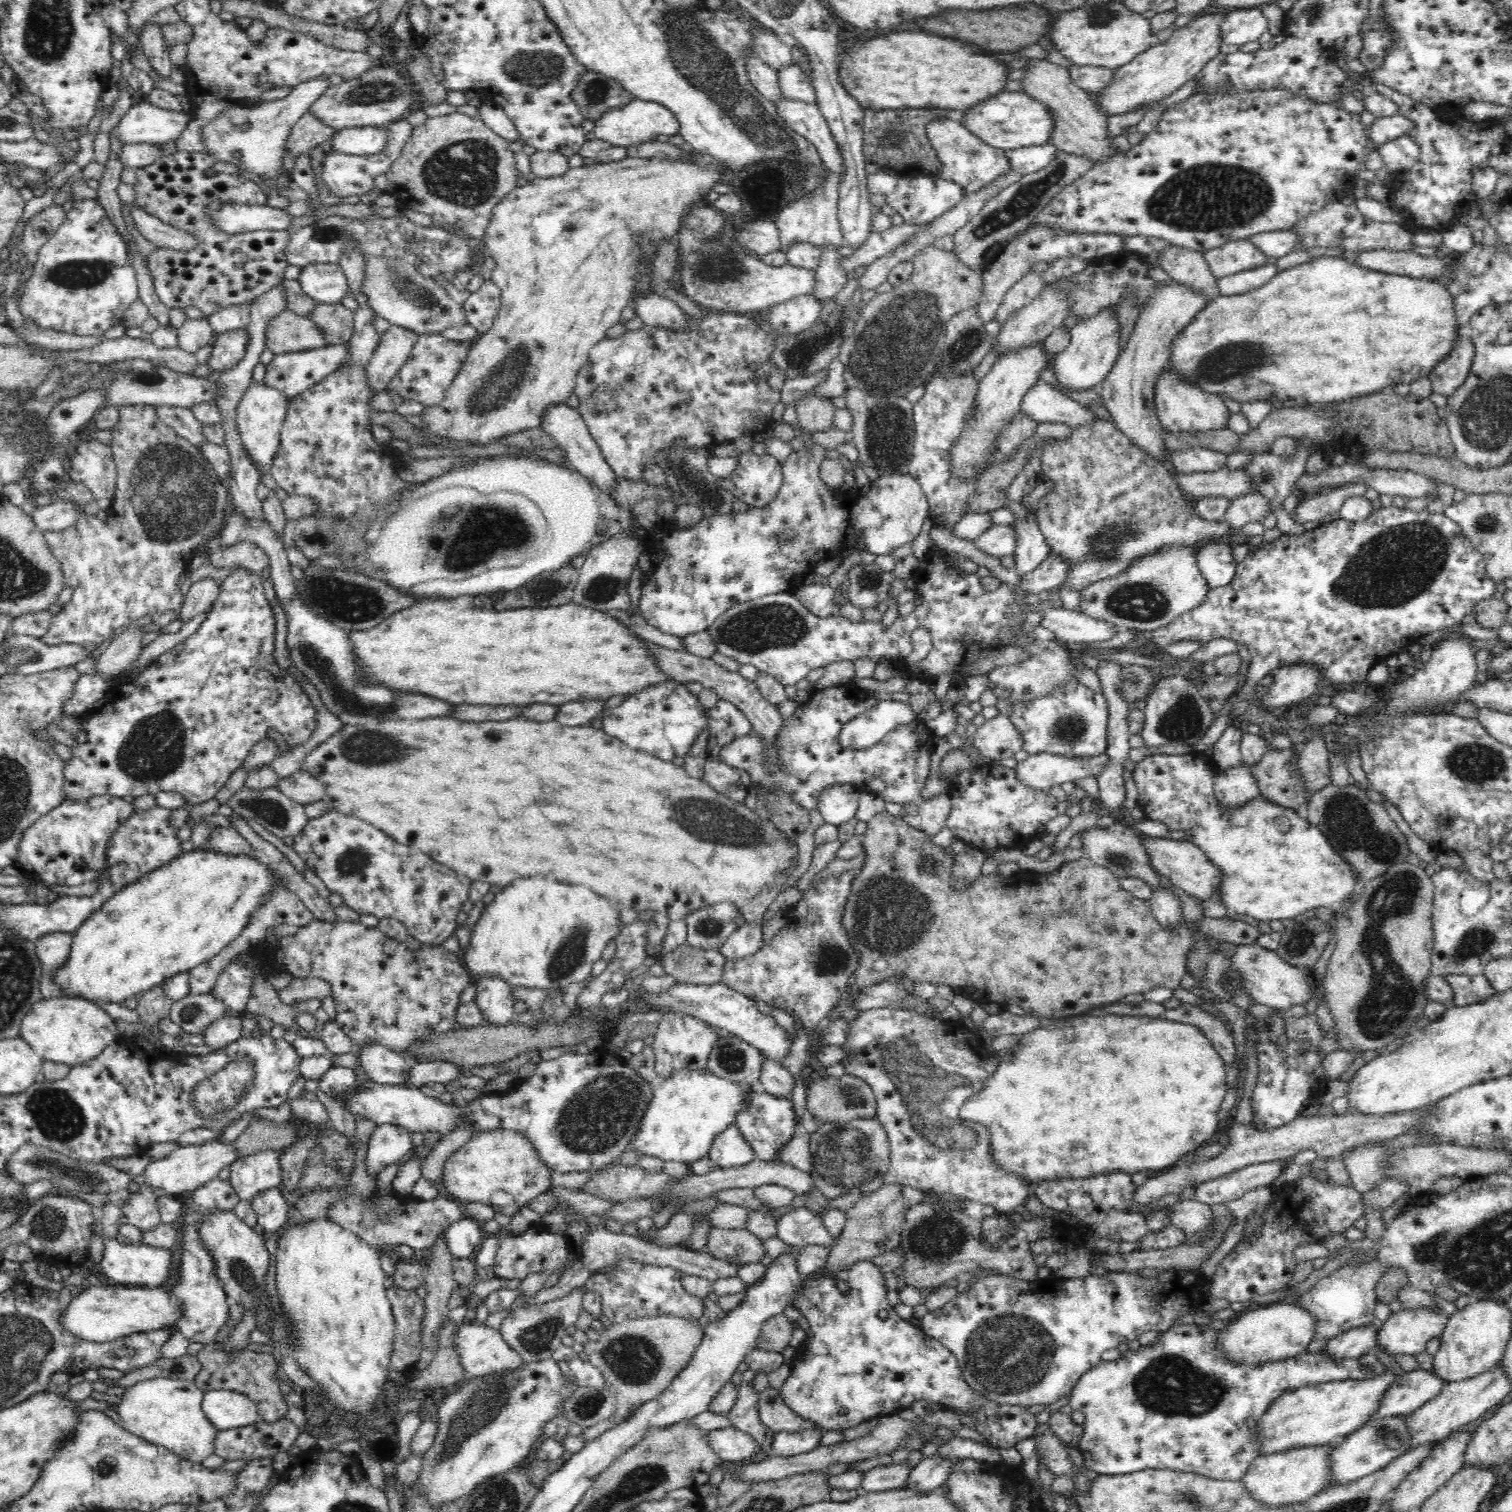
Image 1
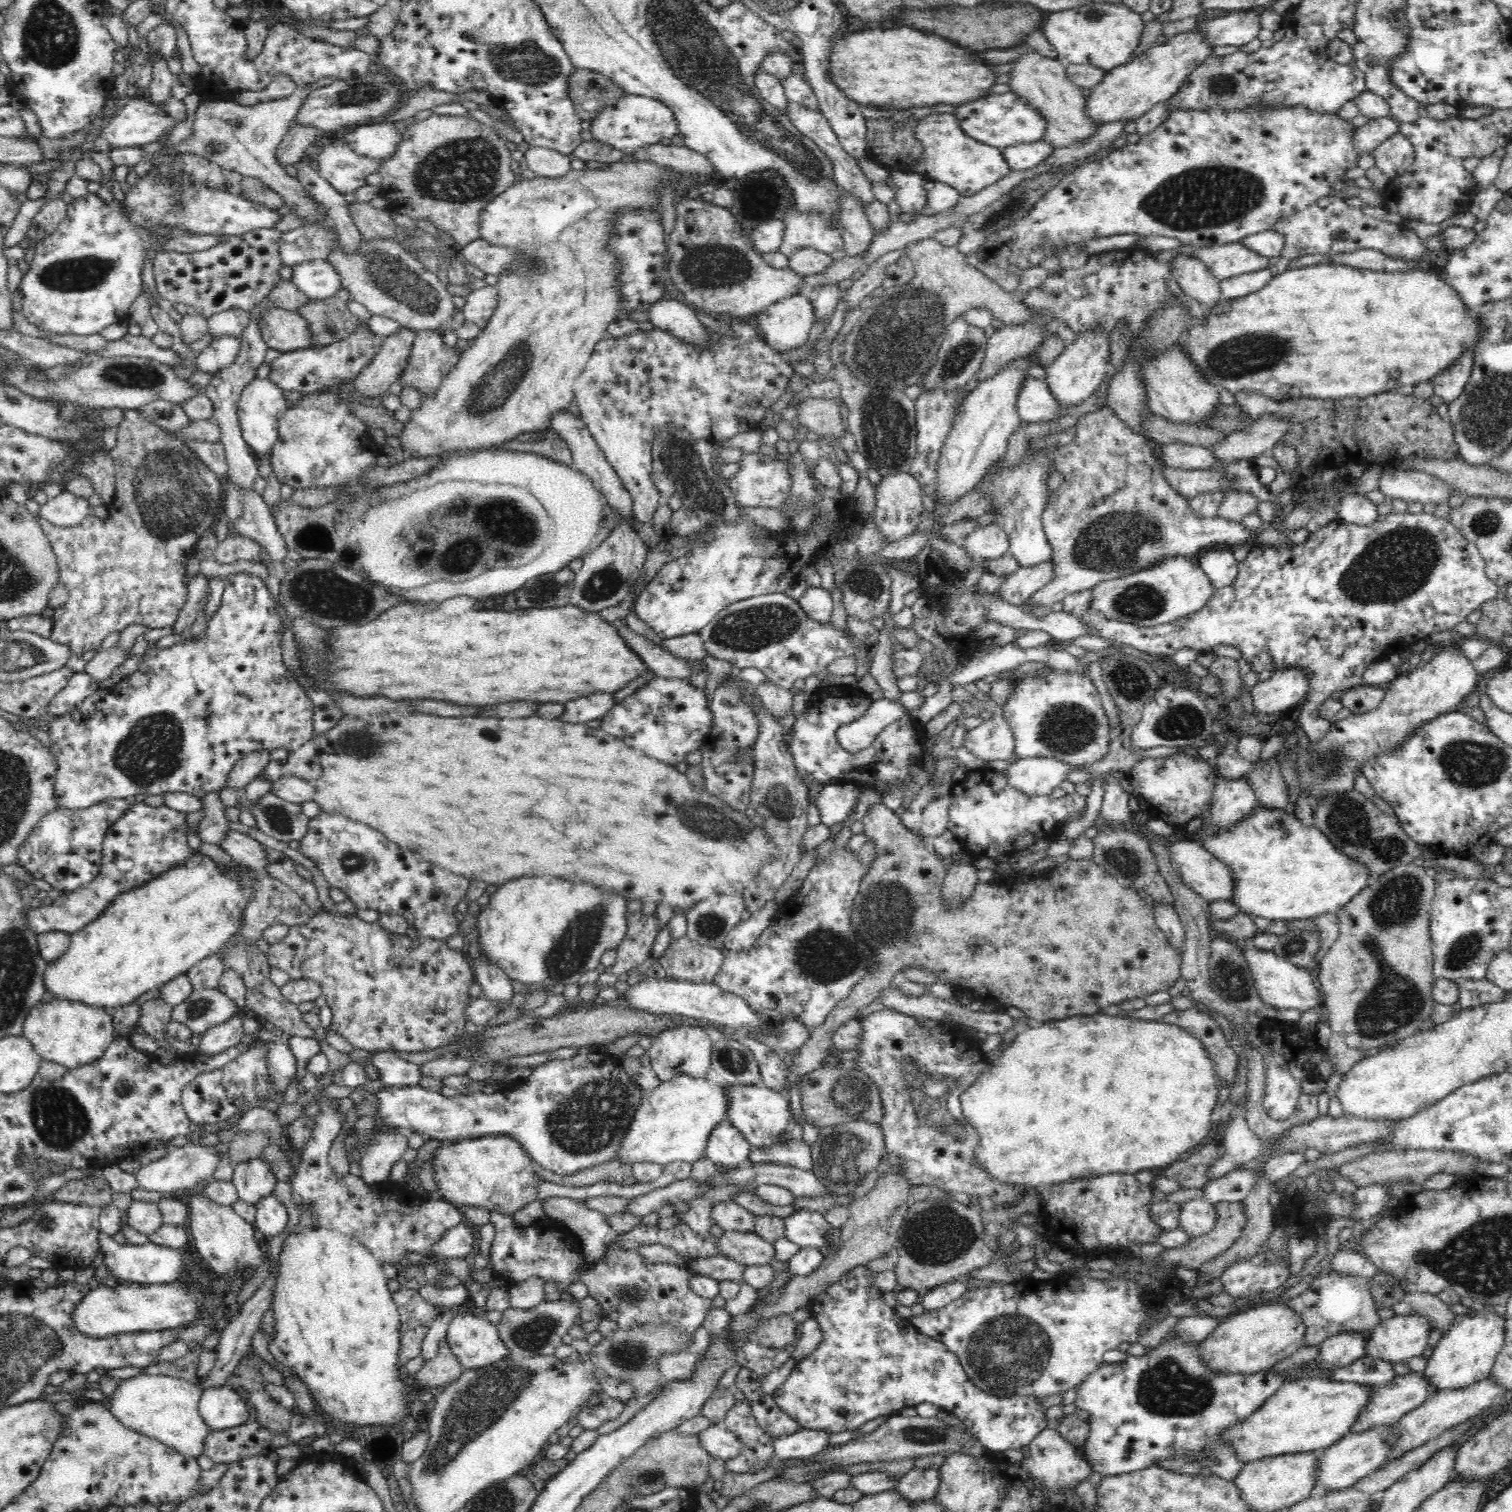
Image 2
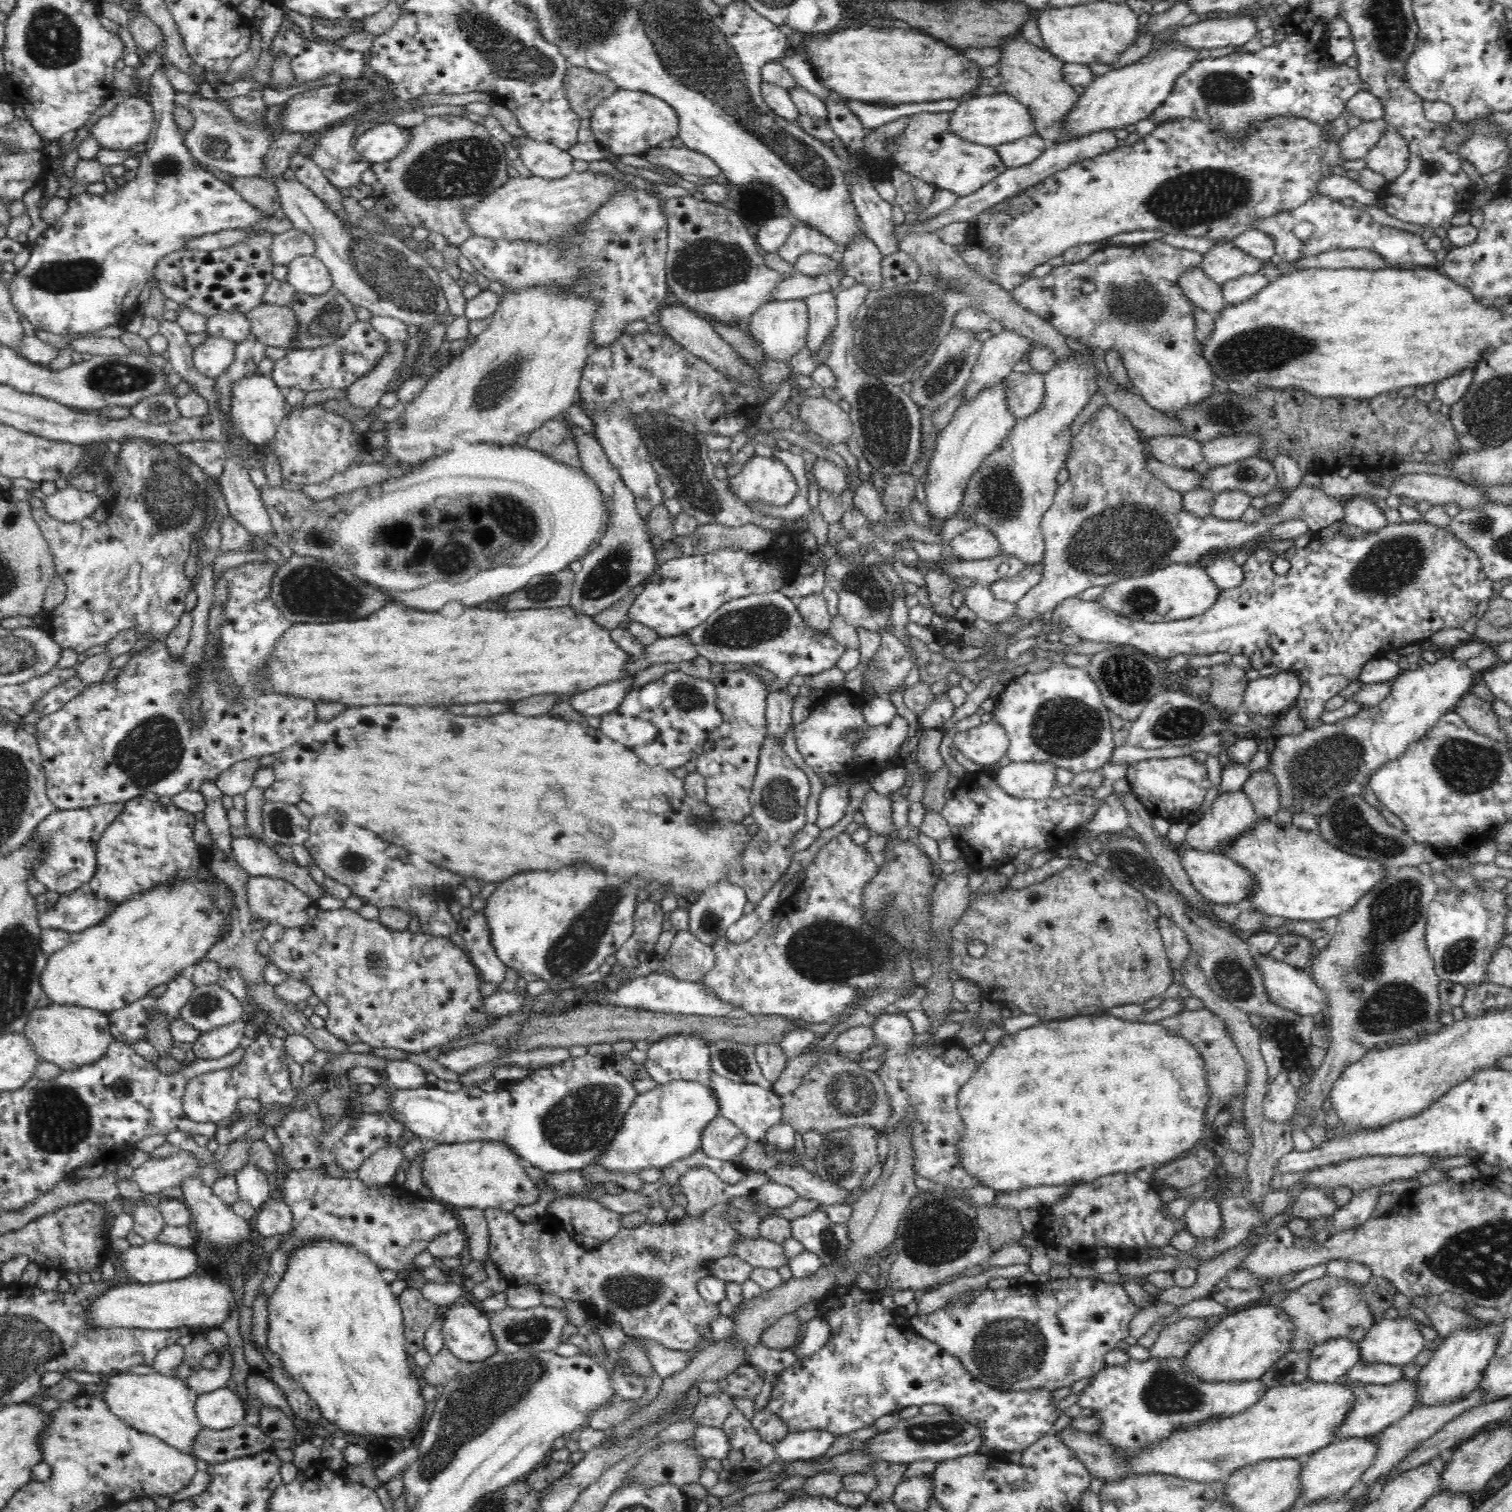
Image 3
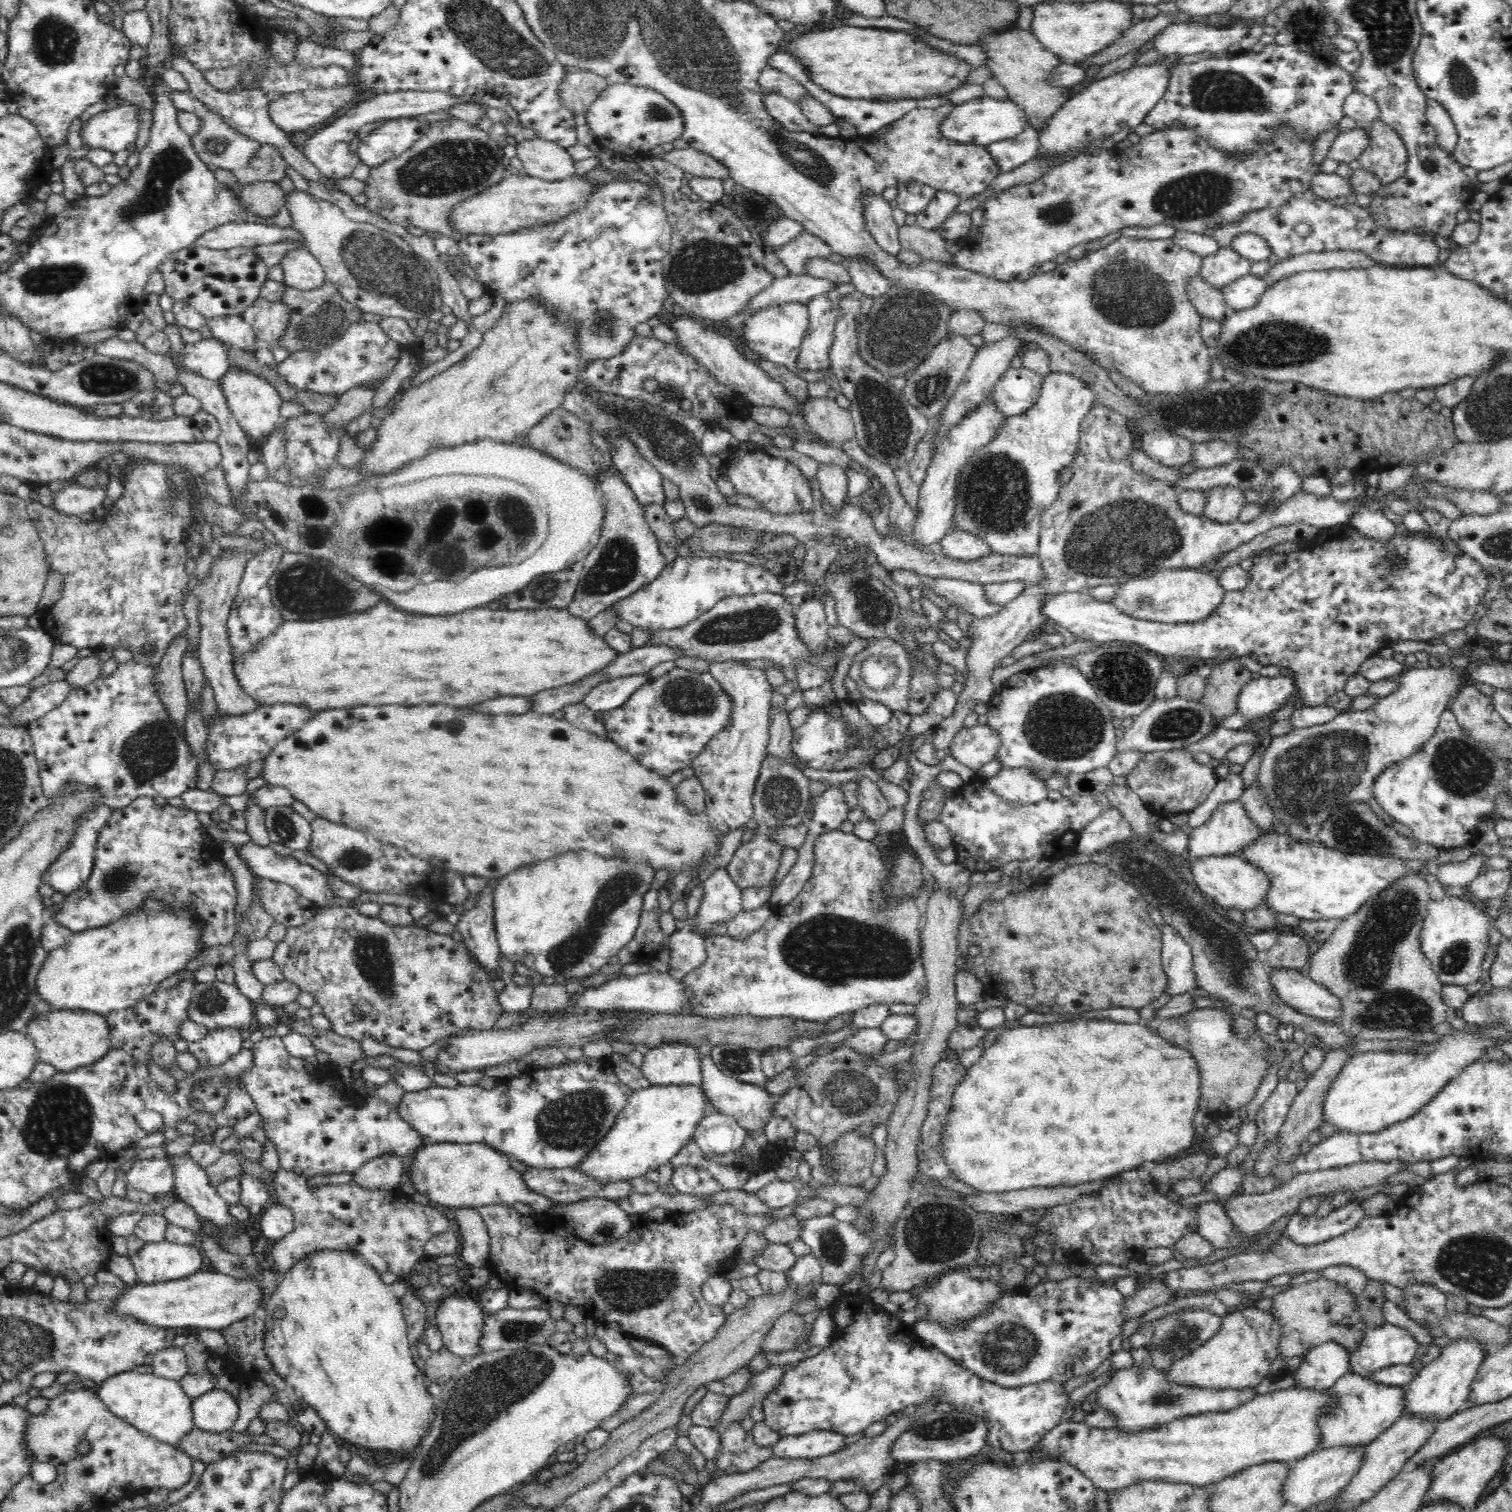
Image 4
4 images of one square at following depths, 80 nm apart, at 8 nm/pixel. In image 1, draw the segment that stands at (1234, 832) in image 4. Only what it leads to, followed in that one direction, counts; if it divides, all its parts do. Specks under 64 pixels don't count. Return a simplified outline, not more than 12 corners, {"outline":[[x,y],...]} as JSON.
{"outline":[[1246,763],[1217,768],[1214,782],[1219,803],[1227,808],[1260,796]]}

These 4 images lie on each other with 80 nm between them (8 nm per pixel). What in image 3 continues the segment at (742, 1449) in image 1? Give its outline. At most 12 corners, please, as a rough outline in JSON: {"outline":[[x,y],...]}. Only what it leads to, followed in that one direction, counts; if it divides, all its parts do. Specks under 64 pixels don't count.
{"outline":[[700,1426],[693,1445],[702,1457],[730,1455],[730,1439],[721,1427]]}

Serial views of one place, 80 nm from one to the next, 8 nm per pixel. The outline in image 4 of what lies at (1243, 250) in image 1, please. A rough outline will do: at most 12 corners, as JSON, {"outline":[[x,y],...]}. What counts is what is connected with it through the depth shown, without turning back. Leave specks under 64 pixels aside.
{"outline":[[1231,246],[1203,258],[1201,275],[1216,288],[1250,274],[1252,261]]}

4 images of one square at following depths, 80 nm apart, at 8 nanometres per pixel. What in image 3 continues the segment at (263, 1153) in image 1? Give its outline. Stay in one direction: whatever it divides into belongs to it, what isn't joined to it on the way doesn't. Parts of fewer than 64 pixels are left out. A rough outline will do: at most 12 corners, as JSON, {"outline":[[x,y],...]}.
{"outline":[[249,1162],[234,1175],[239,1200],[260,1210],[271,1198],[268,1174]]}

